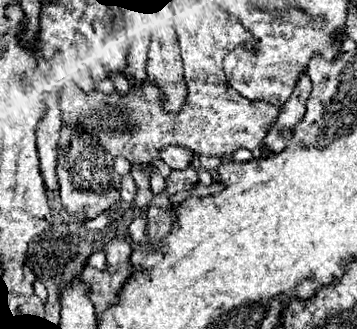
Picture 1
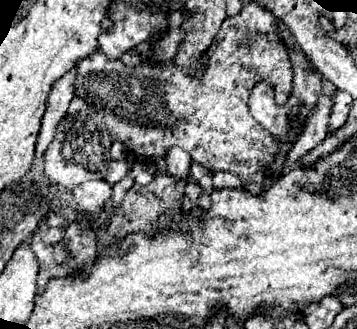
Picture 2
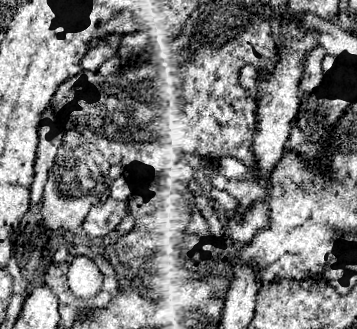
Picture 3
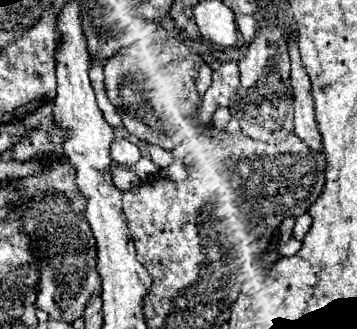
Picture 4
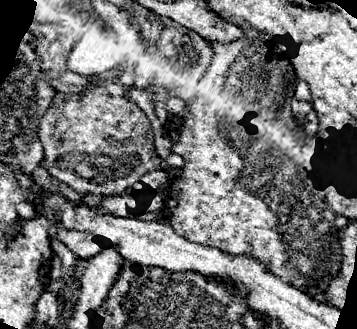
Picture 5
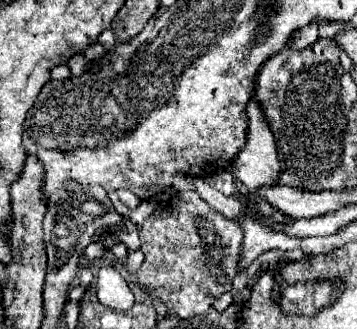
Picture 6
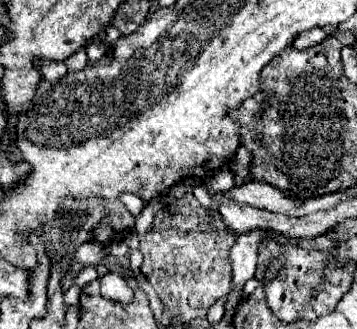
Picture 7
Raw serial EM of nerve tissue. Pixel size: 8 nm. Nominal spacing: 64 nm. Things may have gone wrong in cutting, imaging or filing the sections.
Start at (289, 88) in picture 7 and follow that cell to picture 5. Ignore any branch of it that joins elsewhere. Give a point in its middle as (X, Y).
(201, 317)

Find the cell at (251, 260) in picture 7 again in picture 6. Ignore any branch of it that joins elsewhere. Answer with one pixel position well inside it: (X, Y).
(257, 240)

